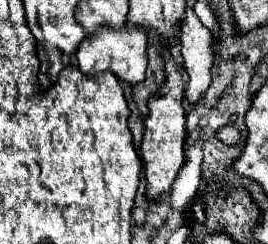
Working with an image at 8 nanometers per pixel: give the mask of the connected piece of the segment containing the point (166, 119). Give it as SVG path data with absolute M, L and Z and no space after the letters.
M162 51L166 57L166 83L164 87L156 93L156 97L148 99L148 109L150 115L144 123L144 139L142 139L142 159L146 167L146 195L150 199L158 199L160 195L168 193L180 167L184 165L184 139L186 139L186 113L182 107L184 101L184 81L180 75L180 65L170 57L170 51Z

